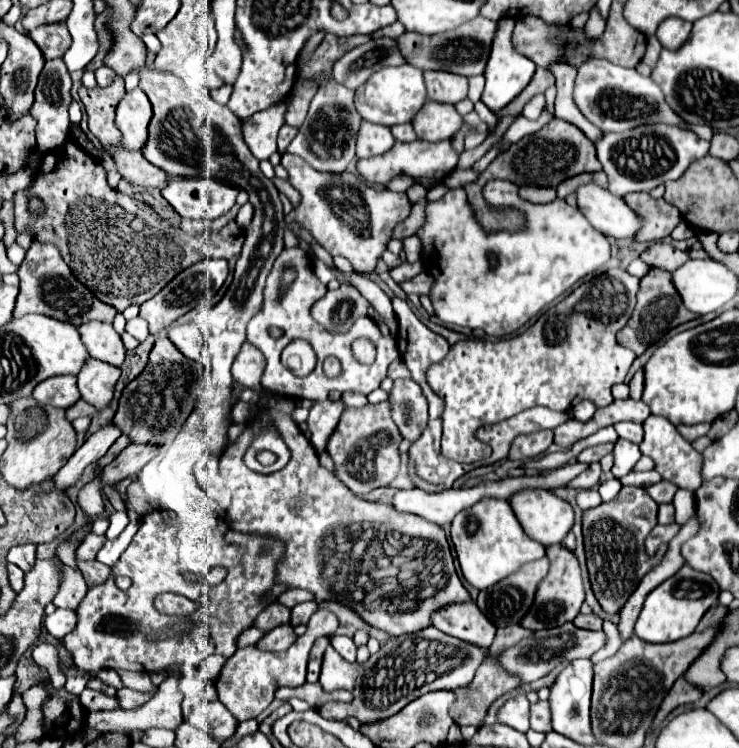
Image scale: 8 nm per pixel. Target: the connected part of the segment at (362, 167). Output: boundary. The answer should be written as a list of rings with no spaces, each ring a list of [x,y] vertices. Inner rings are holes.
[[[414,140],[414,142],[396,142],[386,154],[374,156],[374,158],[364,158],[358,160],[356,172],[370,184],[378,186],[388,186],[388,182],[400,174],[418,178],[418,176],[428,176],[428,178],[444,178],[448,176],[458,162],[458,154],[450,146],[450,140],[442,140],[438,144],[424,142],[424,140]]]

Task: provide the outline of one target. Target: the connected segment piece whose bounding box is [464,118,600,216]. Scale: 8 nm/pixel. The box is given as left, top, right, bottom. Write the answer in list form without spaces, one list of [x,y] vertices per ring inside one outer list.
[[[552,120],[548,126],[544,126],[542,130],[524,136],[520,142],[512,144],[508,150],[504,150],[502,154],[498,154],[492,164],[478,176],[478,180],[470,182],[464,186],[470,204],[474,206],[476,214],[480,216],[482,212],[482,188],[486,186],[488,180],[494,178],[502,178],[502,180],[510,180],[518,186],[522,184],[532,184],[532,186],[558,186],[562,180],[572,178],[576,174],[582,172],[596,172],[600,170],[596,152],[594,152],[594,144],[582,134],[582,130],[570,126],[566,120]]]

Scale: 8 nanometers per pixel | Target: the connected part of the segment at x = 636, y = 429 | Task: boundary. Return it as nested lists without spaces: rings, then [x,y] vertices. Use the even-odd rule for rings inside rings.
[[[618,422],[618,424],[614,424],[614,430],[624,440],[630,440],[634,444],[642,442],[642,434],[644,434],[642,432],[642,424],[636,424],[636,422]]]

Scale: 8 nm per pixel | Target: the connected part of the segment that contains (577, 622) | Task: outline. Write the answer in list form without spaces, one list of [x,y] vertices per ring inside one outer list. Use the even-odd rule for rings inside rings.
[[[578,614],[574,618],[574,626],[586,630],[602,630],[602,618],[598,618],[596,614]]]

